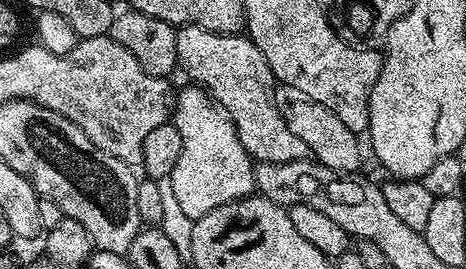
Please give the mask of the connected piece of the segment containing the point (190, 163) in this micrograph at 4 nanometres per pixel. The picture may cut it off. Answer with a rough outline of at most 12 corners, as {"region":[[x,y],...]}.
{"region":[[203,87],[174,99],[175,200],[201,219],[256,191],[232,118]]}

